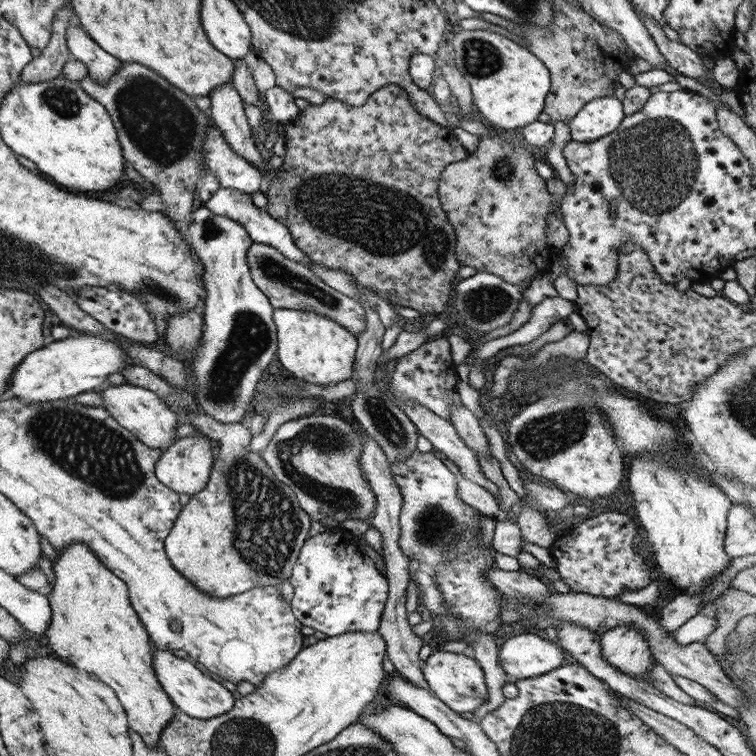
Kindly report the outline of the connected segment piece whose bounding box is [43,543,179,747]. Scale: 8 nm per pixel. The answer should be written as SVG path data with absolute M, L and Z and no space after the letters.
M84 543L69 544L61 552L57 551L56 558L50 563L54 576L52 586L46 591L50 606L50 623L43 635L47 638L47 646L53 651L51 654L80 671L93 675L111 688L123 707L128 727L135 731L148 747L154 747L158 744L160 732L168 720L179 711L163 693L155 678L151 664L153 645L130 605L126 584L107 570Z

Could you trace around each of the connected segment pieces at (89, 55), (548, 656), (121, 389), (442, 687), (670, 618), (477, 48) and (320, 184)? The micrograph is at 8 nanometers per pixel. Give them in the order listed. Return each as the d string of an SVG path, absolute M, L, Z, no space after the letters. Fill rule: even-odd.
M78 24L68 25L65 40L69 54L85 64L93 82L108 82L117 73L120 61L99 48Z
M536 633L509 637L498 647L497 658L503 672L515 681L545 675L569 660L558 643Z
M127 383L103 385L97 391L101 396L100 406L111 414L119 426L135 436L147 448L157 448L161 452L163 448L169 448L171 440L177 439L175 432L179 424L176 414L171 412L163 398L159 398L154 392Z
M433 650L421 665L430 692L453 712L473 712L487 700L487 688L481 667L470 653Z
M680 593L661 608L661 615L657 622L665 632L673 633L686 620L701 612L702 606L704 604L699 595Z
M458 28L450 46L452 64L468 82L475 110L500 130L523 128L537 121L550 89L550 75L538 58L501 34Z
M387 84L372 92L358 107L327 96L321 105L309 104L303 111L299 110L296 118L283 123L283 126L285 154L281 158L282 164L274 170L274 176L264 183L263 192L267 197L267 203L265 203L267 215L287 228L295 246L302 250L310 260L317 260L319 264L327 268L346 272L352 276L352 280L358 286L371 290L391 305L407 306L407 308L417 310L420 314L447 311L452 316L457 310L450 305L449 300L452 297L450 284L453 282L460 264L455 258L454 228L438 202L438 180L446 164L463 160L468 155L468 151L456 141L455 135L451 134L449 129L421 116L412 107L406 92L396 84Z

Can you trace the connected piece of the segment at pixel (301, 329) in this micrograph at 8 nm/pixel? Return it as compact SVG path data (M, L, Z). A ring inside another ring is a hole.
M272 309L272 321L276 326L277 360L294 378L313 384L317 389L350 378L356 336L343 325L321 313L295 309Z

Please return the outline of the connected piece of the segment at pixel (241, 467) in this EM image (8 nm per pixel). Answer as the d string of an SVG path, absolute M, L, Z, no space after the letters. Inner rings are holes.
M183 408L181 411L186 411L185 422L197 429L199 433L206 435L209 439L213 439L219 443L219 450L217 450L217 458L210 469L208 482L200 492L195 492L189 496L188 502L181 507L177 518L169 529L168 535L164 538L164 552L167 560L171 563L171 566L187 579L195 588L198 588L201 592L212 597L227 598L233 596L233 594L239 594L255 588L255 586L276 586L279 587L284 580L288 580L292 571L292 566L297 559L299 550L307 538L307 530L309 530L310 518L306 512L299 506L295 493L291 492L291 488L287 488L285 484L279 483L279 480L275 479L273 472L267 468L265 461L258 454L249 454L247 447L249 447L249 441L251 441L250 430L241 426L239 423L235 424L219 424L215 422L213 418L209 418L205 413L200 411L189 413L189 409Z

